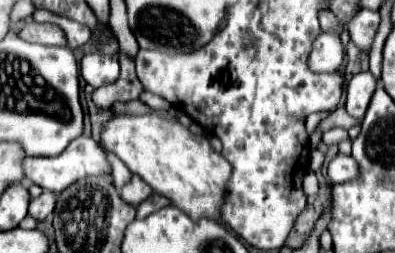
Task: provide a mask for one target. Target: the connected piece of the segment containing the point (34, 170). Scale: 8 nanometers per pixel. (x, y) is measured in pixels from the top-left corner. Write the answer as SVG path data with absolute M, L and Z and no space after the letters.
M80 136L80 138L72 140L70 146L54 158L24 158L24 174L30 182L38 184L40 188L60 194L62 190L66 190L68 186L72 186L72 182L78 182L80 178L90 178L90 176L98 178L98 176L112 174L112 166L106 158L106 152L94 138Z

